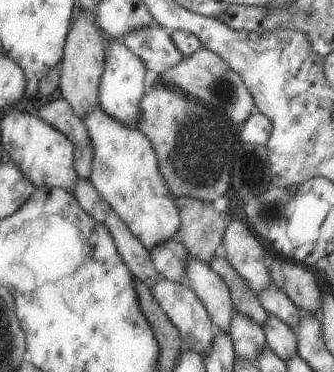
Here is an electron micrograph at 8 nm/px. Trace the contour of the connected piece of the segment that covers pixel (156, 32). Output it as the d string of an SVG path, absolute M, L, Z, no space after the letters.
M154 21L150 26L128 33L120 41L144 63L146 70L157 75L185 59L170 40L169 31Z

